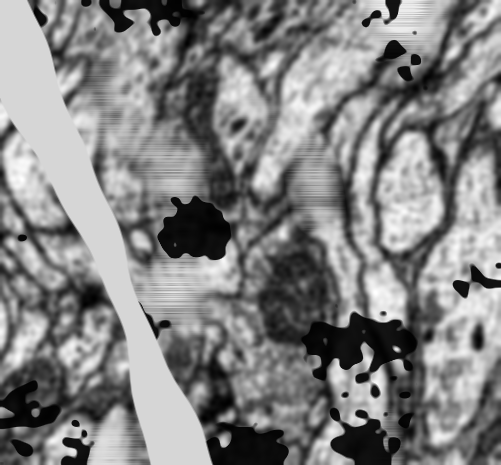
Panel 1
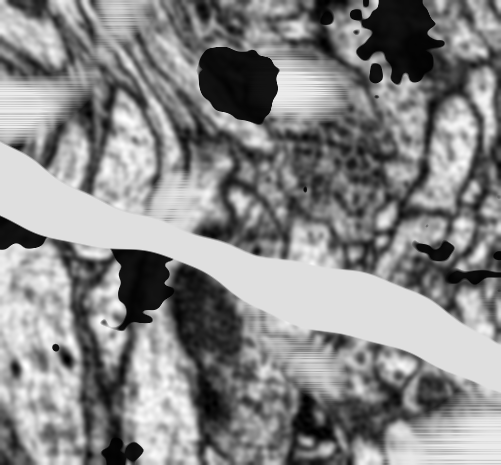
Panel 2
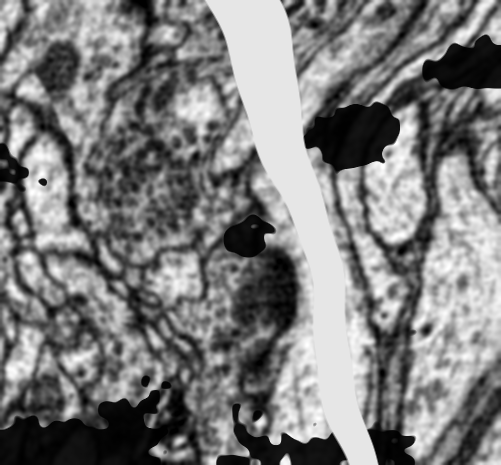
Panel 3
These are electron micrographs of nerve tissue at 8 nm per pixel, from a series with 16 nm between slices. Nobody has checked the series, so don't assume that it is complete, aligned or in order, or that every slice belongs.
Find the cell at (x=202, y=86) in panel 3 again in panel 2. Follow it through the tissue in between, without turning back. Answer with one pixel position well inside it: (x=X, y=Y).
(x=335, y=137)

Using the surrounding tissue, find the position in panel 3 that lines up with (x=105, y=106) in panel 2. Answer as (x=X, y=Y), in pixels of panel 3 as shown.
(x=428, y=124)

